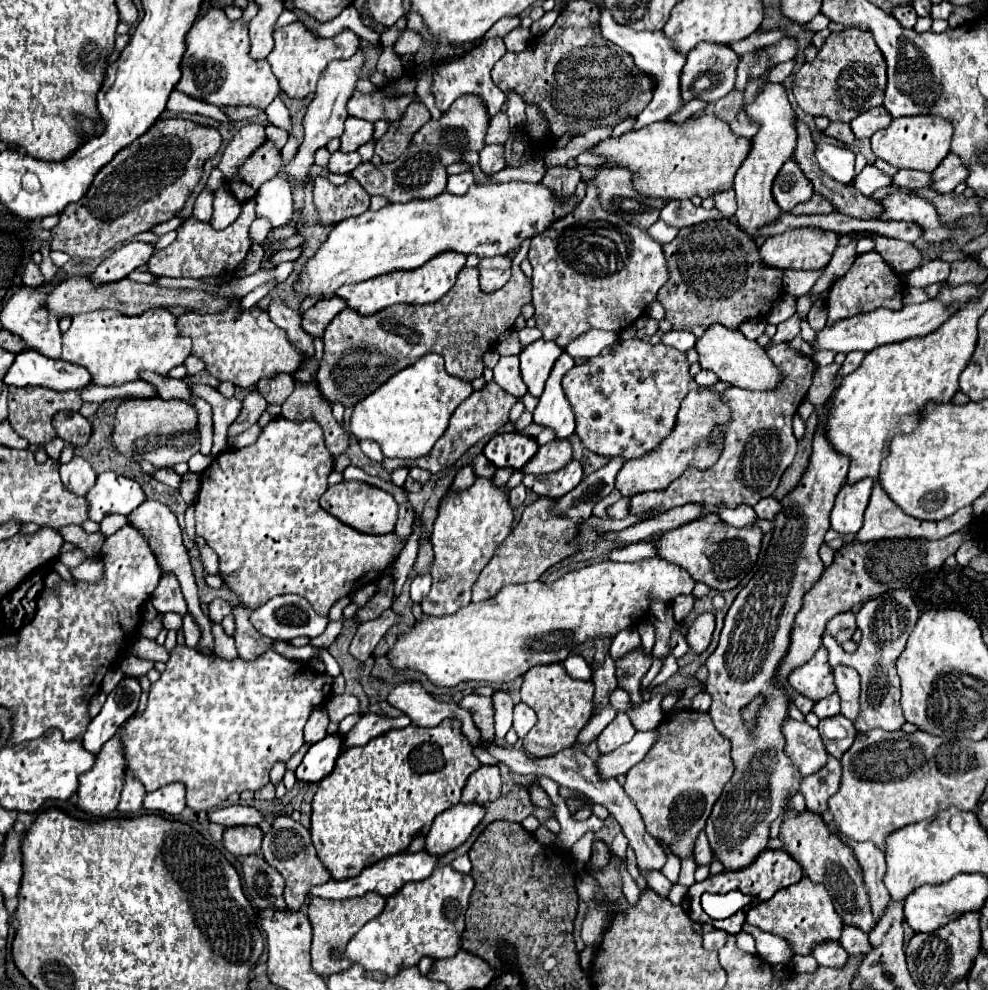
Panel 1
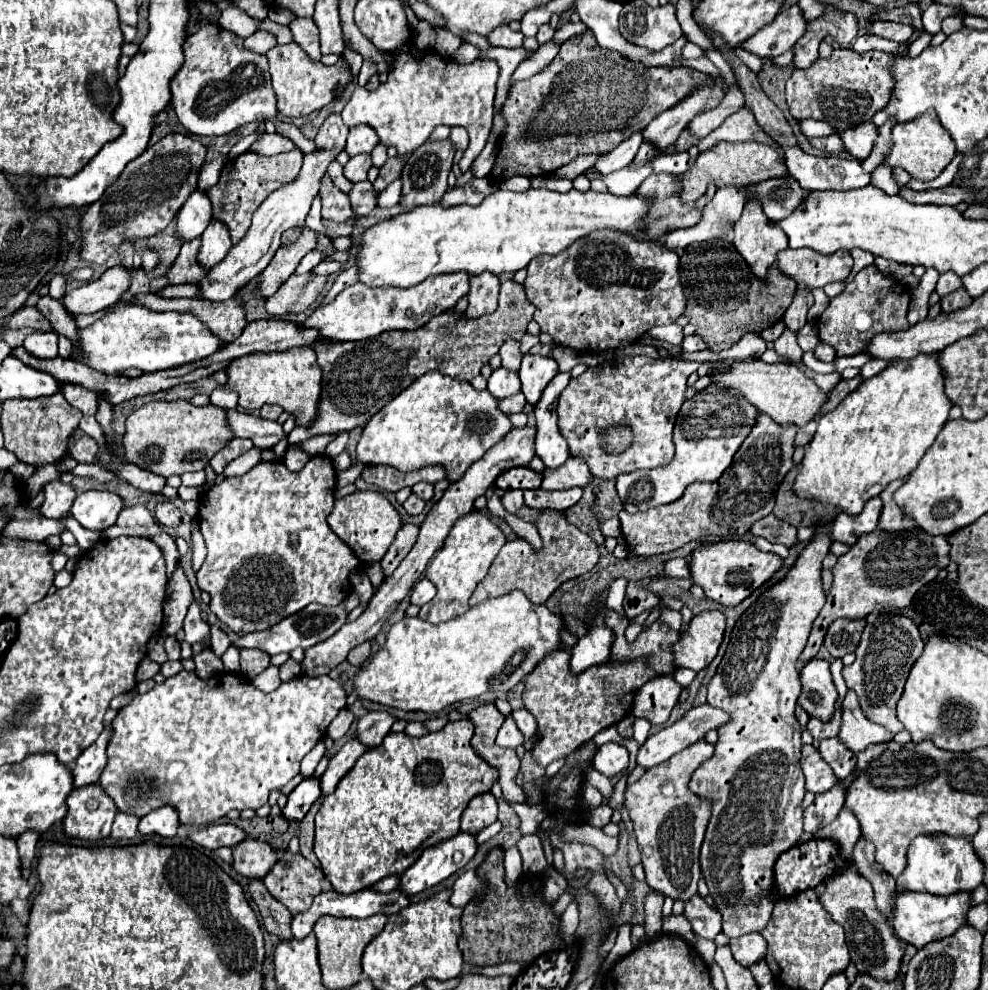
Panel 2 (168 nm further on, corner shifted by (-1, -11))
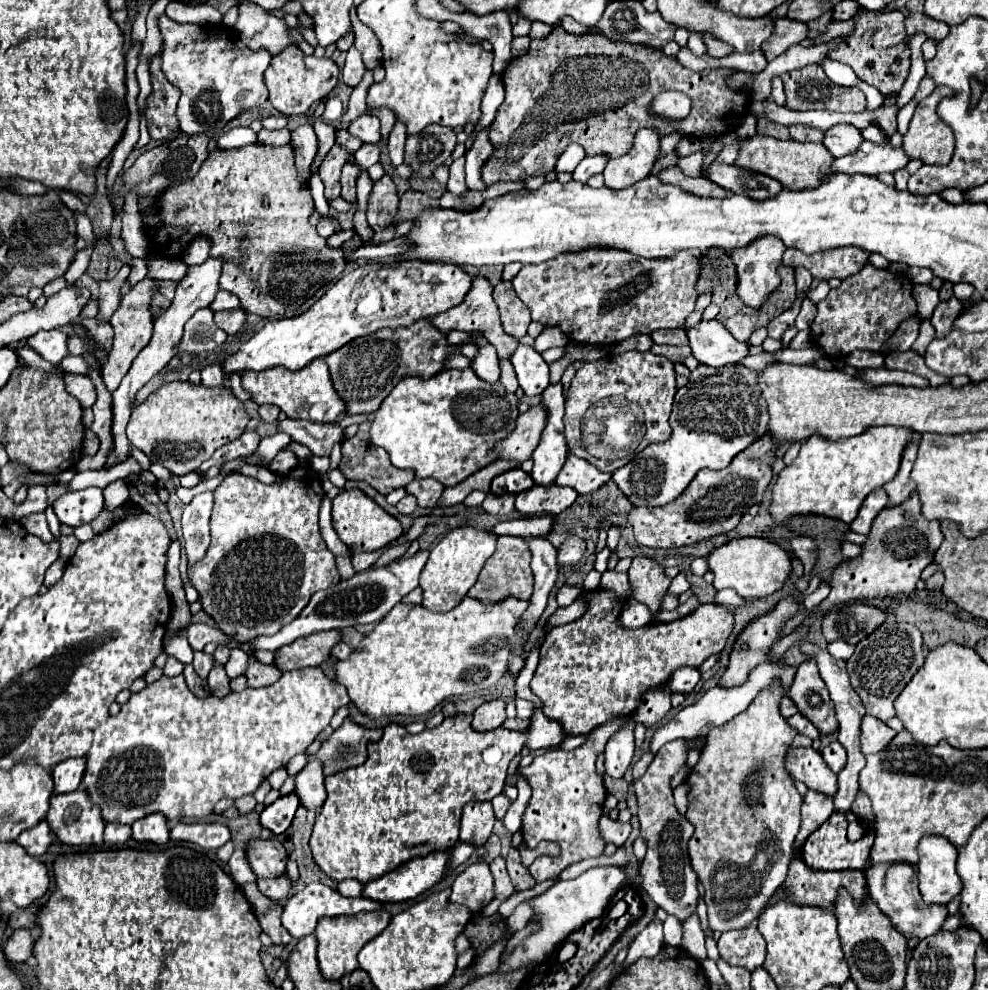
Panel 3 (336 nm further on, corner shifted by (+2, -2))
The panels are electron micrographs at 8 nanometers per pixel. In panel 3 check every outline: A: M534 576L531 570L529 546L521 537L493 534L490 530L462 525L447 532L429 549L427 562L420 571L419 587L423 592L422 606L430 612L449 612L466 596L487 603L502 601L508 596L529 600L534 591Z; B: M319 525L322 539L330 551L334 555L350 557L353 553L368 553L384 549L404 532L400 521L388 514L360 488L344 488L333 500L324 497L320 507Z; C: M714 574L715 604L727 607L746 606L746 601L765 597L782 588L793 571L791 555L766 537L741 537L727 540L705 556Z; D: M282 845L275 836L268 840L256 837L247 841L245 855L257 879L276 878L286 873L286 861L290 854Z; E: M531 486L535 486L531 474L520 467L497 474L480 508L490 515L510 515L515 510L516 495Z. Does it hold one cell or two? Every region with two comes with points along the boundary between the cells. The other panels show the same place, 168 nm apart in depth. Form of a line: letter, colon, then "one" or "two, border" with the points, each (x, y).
A: two, border (498, 535), (495, 549), (485, 560), (478, 577), (469, 588), (467, 595)
B: two, border (331, 500), (330, 520), (332, 529), (352, 553)
C: two, border (718, 591), (722, 588), (731, 588), (747, 600)
D: one
E: two, border (491, 490), (493, 493), (513, 492), (516, 494)

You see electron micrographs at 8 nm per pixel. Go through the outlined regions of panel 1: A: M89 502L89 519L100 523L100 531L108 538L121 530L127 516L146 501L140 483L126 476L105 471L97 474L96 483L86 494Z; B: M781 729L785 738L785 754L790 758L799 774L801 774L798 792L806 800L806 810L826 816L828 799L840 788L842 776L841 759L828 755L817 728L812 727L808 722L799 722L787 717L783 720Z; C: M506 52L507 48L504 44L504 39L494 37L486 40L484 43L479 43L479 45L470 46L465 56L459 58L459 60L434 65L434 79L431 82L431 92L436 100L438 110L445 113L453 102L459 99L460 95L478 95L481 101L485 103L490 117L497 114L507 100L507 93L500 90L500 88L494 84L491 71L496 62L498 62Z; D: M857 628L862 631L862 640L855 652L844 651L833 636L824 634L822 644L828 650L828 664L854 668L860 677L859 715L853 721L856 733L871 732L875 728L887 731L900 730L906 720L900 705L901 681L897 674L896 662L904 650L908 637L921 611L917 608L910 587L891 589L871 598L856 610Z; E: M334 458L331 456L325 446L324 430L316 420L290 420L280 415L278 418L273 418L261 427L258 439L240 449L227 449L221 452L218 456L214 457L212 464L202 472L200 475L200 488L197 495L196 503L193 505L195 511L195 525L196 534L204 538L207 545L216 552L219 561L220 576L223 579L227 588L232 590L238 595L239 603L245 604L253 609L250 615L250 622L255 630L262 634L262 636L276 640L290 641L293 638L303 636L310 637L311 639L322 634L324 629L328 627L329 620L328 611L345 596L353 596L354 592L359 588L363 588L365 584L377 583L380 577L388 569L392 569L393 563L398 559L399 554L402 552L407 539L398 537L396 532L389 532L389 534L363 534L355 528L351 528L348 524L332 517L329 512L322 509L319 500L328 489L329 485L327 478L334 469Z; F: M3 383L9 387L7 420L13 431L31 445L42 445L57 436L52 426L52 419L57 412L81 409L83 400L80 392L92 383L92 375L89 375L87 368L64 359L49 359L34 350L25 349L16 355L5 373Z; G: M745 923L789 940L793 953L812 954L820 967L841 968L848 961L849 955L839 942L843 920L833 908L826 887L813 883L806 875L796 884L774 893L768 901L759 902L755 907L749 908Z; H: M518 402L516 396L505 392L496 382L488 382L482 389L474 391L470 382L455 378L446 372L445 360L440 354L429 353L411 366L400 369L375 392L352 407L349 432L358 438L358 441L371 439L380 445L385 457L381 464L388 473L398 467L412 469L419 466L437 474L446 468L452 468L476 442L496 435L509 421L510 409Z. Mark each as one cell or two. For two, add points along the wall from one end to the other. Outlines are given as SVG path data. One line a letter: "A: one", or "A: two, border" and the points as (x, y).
A: two, border (126, 516), (119, 513), (109, 513), (101, 522)
B: two, border (828, 755), (825, 763), (817, 771), (801, 777)
C: one
D: one
E: two, border (253, 609), (277, 594), (297, 593), (304, 597), (317, 612), (326, 615)
F: two, border (9, 387), (43, 386), (56, 391), (74, 390), (79, 392)
G: two, border (838, 940), (820, 942), (810, 950), (811, 953)
H: two, border (475, 391), (451, 413), (443, 434), (426, 455), (415, 459), (385, 458)

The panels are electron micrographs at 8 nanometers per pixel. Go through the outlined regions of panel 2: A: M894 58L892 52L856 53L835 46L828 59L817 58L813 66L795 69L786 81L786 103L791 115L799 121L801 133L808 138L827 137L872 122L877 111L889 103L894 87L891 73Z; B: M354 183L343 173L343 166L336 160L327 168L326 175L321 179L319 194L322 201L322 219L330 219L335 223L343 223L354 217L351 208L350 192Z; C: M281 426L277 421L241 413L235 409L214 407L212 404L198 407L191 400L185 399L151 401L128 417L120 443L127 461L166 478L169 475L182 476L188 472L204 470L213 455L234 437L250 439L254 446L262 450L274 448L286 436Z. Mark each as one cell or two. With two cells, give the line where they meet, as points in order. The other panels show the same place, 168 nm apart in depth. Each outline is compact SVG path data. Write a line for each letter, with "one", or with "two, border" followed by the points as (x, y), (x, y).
A: two, border (799, 121), (802, 118), (825, 120), (837, 132)
B: two, border (326, 175), (336, 185), (348, 195)
C: two, border (226, 410), (227, 422), (234, 436)

